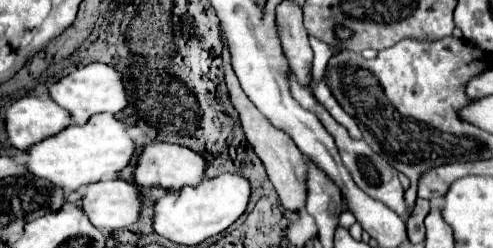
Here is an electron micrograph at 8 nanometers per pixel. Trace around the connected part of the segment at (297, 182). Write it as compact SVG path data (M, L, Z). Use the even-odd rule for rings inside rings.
M224 47L224 69L226 69L226 85L228 85L228 91L230 91L230 99L236 107L236 111L240 113L240 121L242 121L242 127L244 127L244 133L246 133L246 139L250 141L250 145L254 147L256 155L260 157L278 197L280 197L280 205L288 211L302 211L304 209L304 199L306 199L306 187L304 187L304 159L302 159L302 153L298 151L296 143L284 133L284 131L278 131L256 107L254 103L244 95L232 67L230 67L230 55L228 55L228 49Z

